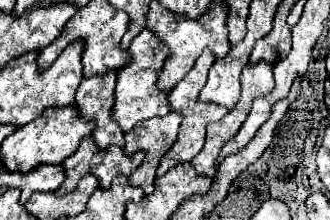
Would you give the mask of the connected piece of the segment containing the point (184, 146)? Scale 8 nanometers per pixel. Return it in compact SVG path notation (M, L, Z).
M209 49L203 51L203 55L197 59L195 67L189 71L189 75L185 75L185 79L181 79L181 83L177 83L177 87L173 87L173 91L169 93L169 109L171 111L179 111L183 121L181 121L181 127L179 127L179 135L175 139L175 143L171 145L171 149L161 157L159 161L159 169L157 169L157 177L163 177L171 167L177 167L179 163L189 163L203 147L203 141L205 141L205 127L209 121L219 121L227 109L225 107L217 107L215 103L201 103L197 101L197 95L199 91L203 89L205 85L205 79L207 79L207 73L209 73L209 67L213 65L213 53Z

